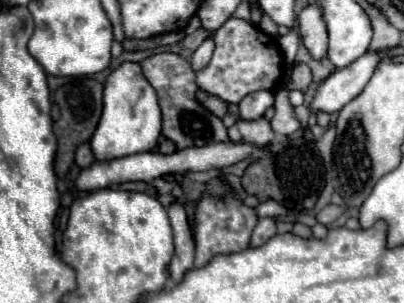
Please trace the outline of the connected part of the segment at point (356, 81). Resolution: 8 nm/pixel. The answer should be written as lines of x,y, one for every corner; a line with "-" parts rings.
365,52
357,62
347,68
333,72
325,82
321,82
313,94
309,104
311,112
339,112
345,104
349,104
361,90
365,82
373,76
373,70
381,58
387,58
379,52

